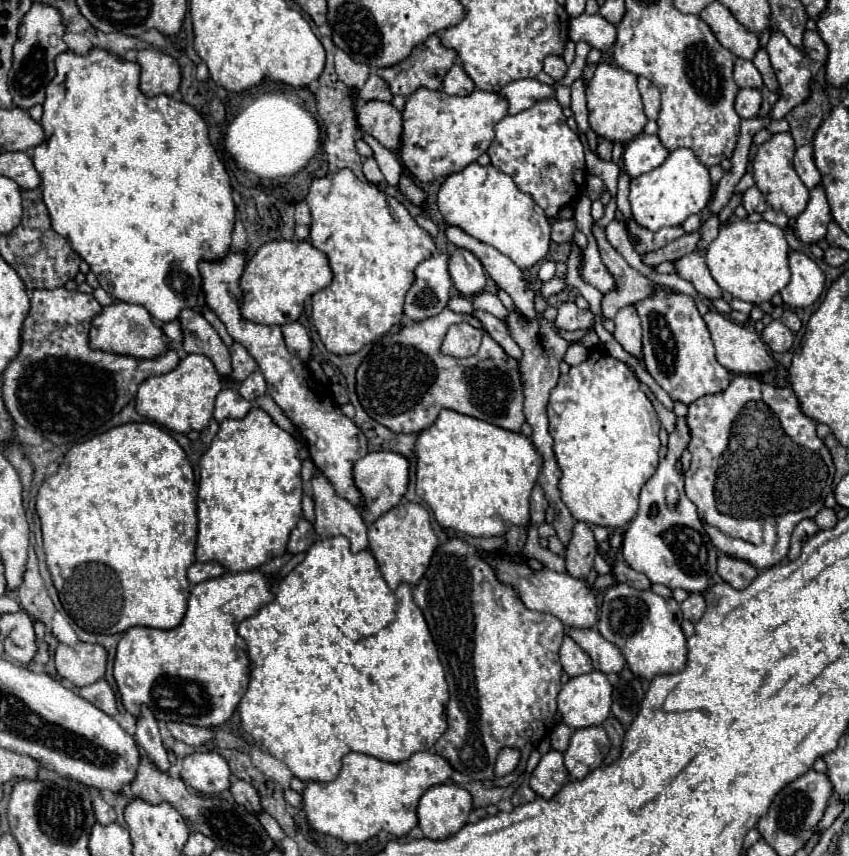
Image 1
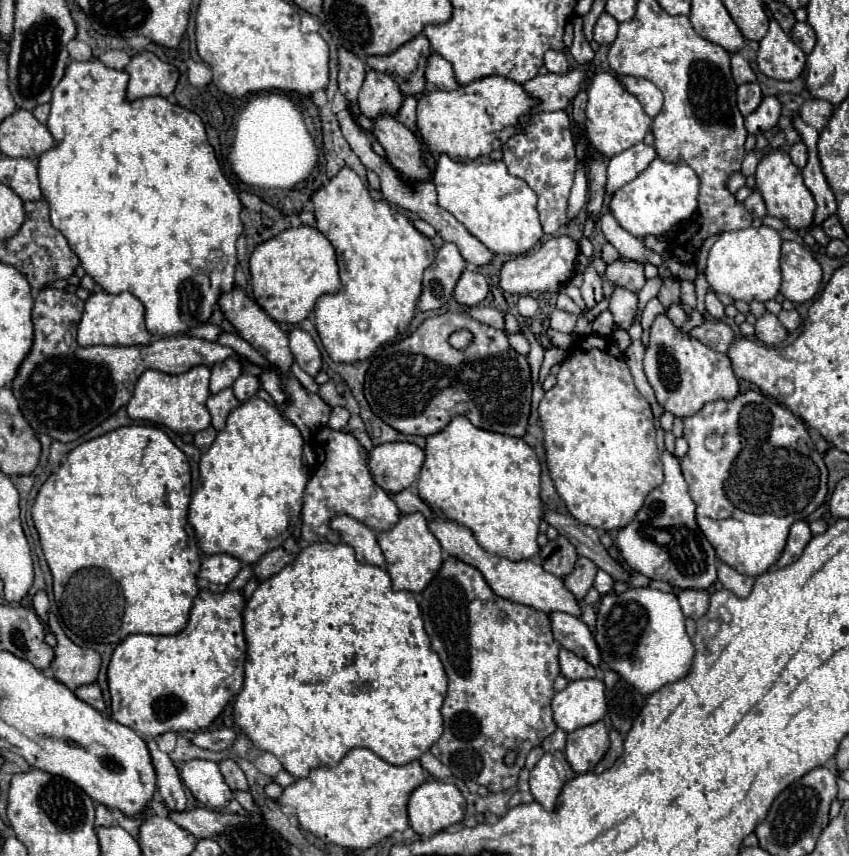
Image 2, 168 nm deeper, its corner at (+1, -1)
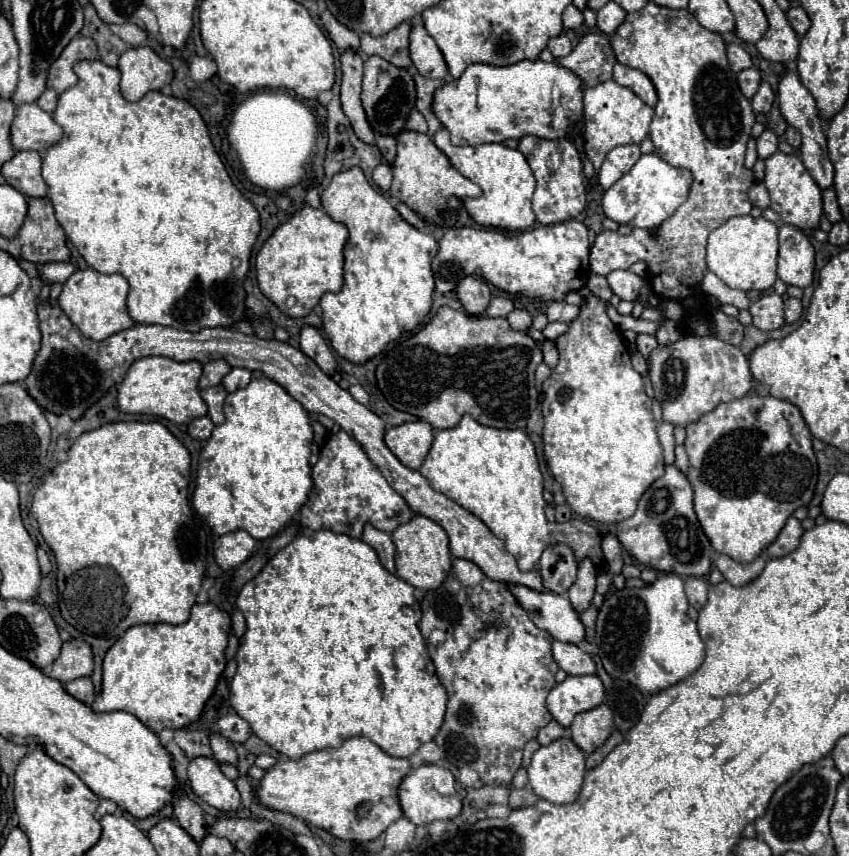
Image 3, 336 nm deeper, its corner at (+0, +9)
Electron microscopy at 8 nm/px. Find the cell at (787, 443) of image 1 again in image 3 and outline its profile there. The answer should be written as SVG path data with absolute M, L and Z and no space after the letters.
M746 395L742 399L720 403L714 411L700 417L698 423L686 427L686 453L690 457L688 481L694 489L694 511L710 539L714 551L732 557L734 561L754 561L768 547L784 521L798 509L810 503L818 481L818 465L812 449L812 435L800 415L800 409L776 397Z

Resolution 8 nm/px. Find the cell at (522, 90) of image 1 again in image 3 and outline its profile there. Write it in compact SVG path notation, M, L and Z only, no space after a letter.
M588 33L580 39L574 51L568 57L558 59L558 63L572 69L582 79L582 89L586 89L612 79L616 55L606 35Z

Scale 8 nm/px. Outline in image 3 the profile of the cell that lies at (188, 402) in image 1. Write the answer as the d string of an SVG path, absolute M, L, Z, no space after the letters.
M142 357L136 359L124 381L118 385L118 407L124 413L146 413L164 417L172 423L190 423L196 417L206 415L206 403L198 391L198 379L202 365L198 361L174 361L170 357Z

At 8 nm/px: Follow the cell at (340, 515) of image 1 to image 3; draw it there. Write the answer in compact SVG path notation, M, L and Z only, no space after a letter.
M366 525L366 527L364 527L362 541L368 543L368 545L372 545L372 547L376 549L376 553L378 553L382 565L384 565L384 567L394 575L394 573L396 573L396 569L394 569L396 547L394 547L392 537L390 537L388 533L384 533L384 531L378 531L378 529L372 527L372 525Z

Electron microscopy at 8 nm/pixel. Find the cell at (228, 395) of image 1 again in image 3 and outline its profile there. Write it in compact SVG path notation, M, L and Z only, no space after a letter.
M222 385L210 387L210 389L202 389L200 391L202 399L208 405L208 417L212 419L214 425L222 425L224 423L224 411L222 411L222 403L226 399L226 389Z

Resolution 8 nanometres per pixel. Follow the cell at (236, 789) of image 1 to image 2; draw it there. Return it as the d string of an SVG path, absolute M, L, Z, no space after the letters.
M225 759L219 763L219 767L221 767L225 783L229 785L231 791L247 791L247 779L235 761Z

